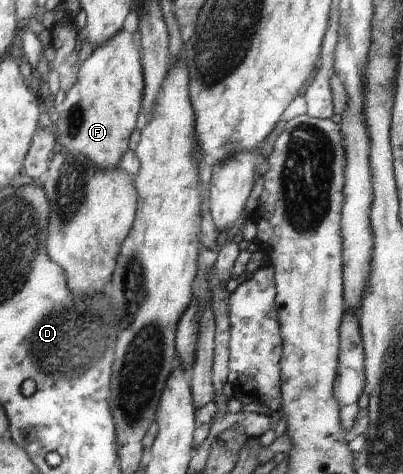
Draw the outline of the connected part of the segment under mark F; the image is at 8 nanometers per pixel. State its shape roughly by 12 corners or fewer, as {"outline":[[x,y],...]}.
{"outline":[[136,35],[95,47],[57,143],[117,169],[145,91]]}

